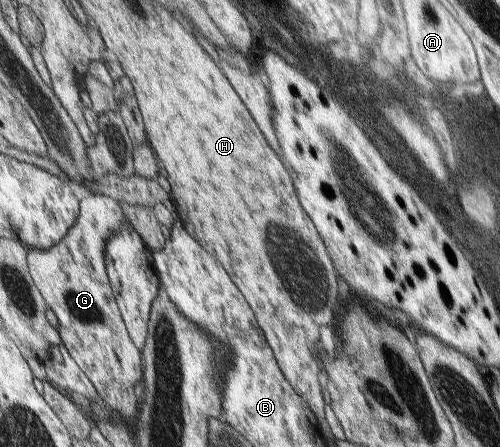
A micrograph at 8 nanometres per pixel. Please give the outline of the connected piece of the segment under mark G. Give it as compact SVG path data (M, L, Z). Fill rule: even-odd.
M92 193L83 197L80 202L81 213L78 223L70 229L61 244L53 249L27 248L27 263L29 273L41 292L47 307L55 313L64 348L72 357L79 369L95 387L99 402L111 409L117 418L128 419L137 413L137 397L133 393L133 385L141 381L141 353L135 347L135 341L123 318L122 311L116 299L114 285L108 272L107 245L119 235L119 229L133 225L127 221L126 213L120 203L103 193Z

